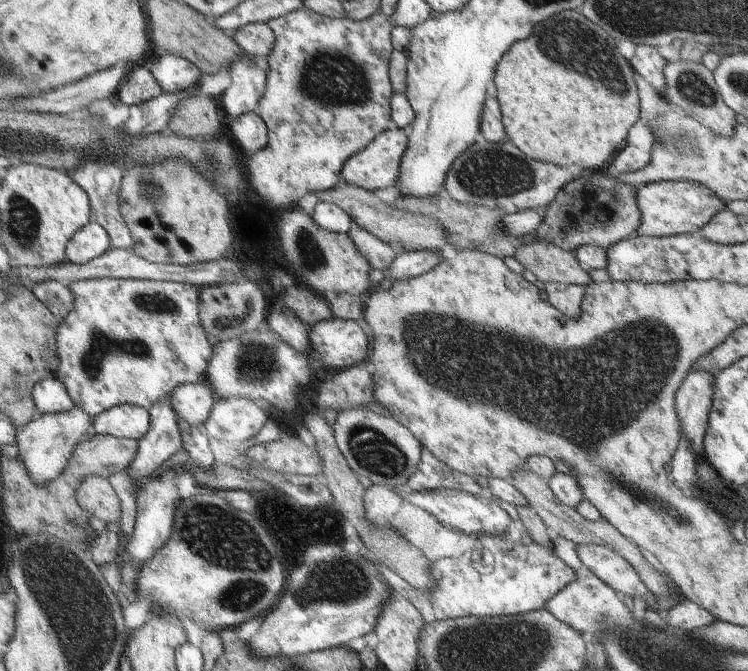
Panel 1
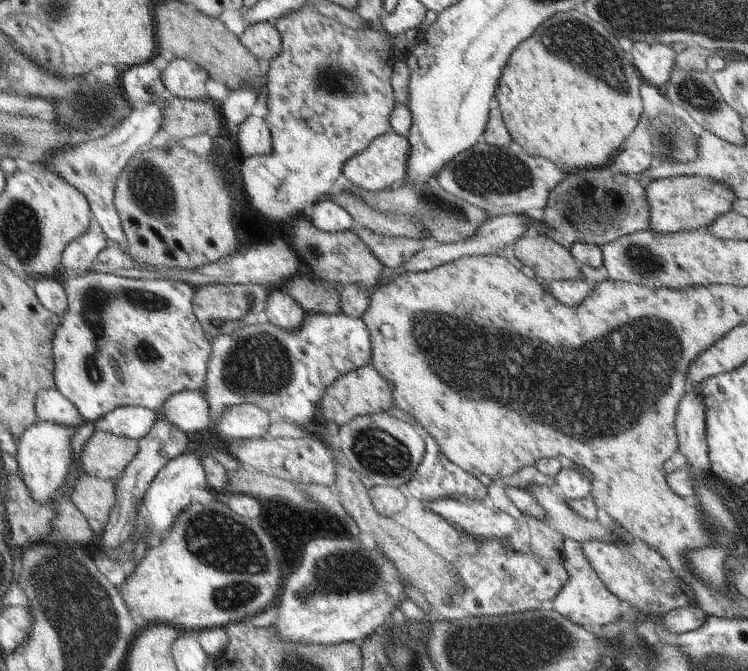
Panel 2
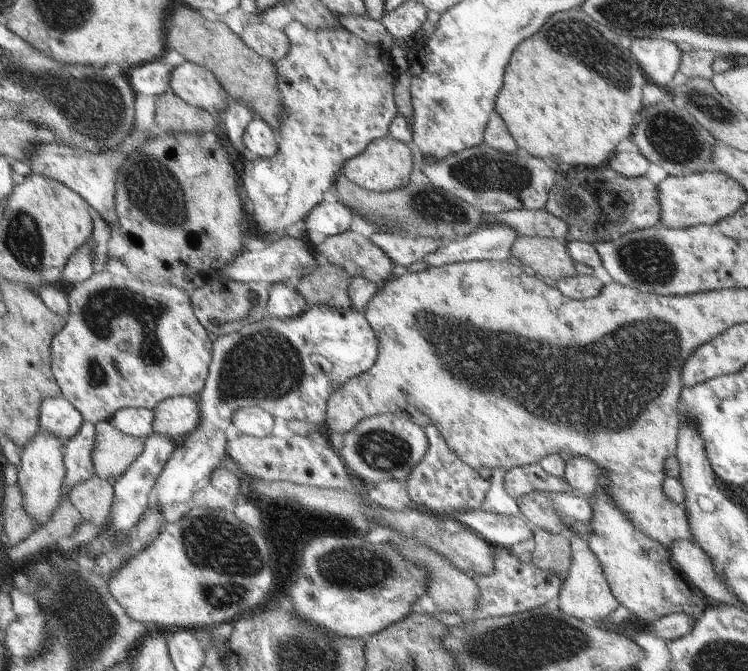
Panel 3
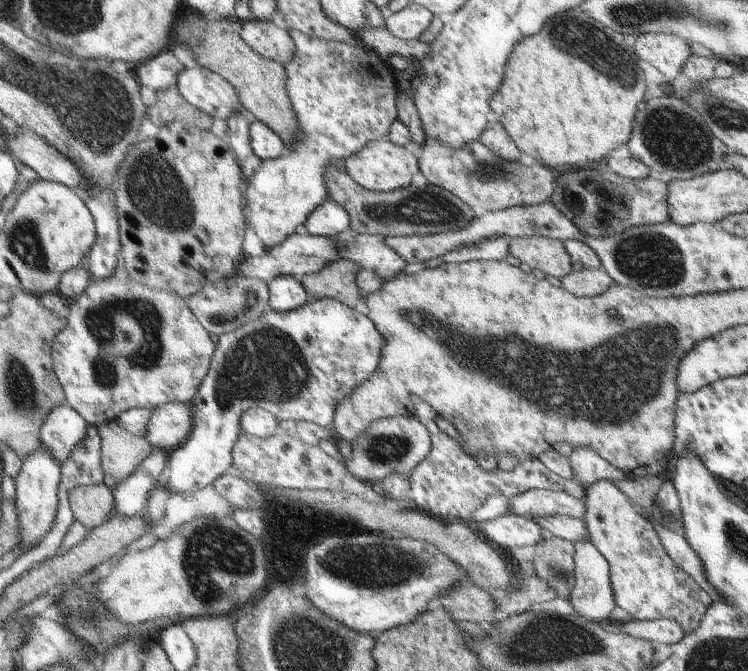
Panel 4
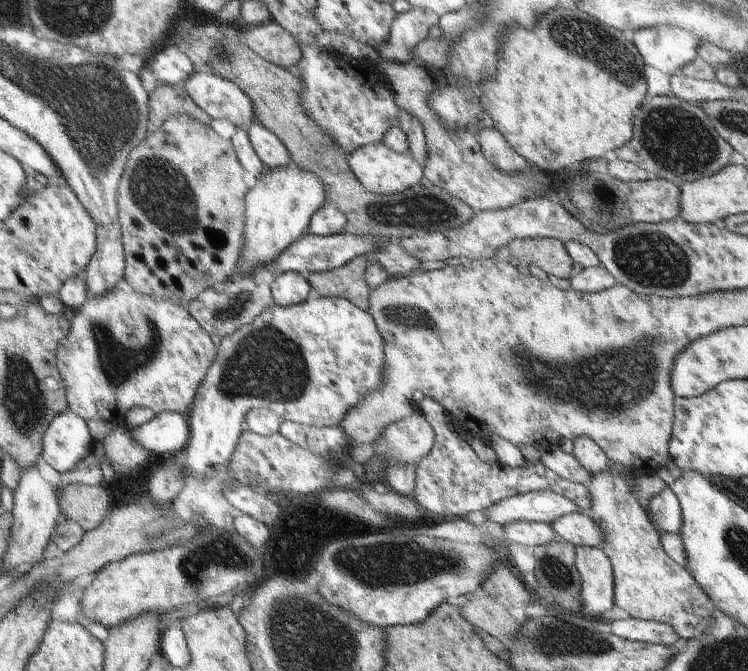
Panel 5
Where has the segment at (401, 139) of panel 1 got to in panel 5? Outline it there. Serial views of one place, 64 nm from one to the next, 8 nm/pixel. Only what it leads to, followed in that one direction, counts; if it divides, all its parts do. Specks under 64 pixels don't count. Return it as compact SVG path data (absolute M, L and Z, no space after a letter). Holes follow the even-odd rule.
M383 141L367 144L365 148L359 147L347 156L353 176L371 193L390 195L407 191L424 179L423 166L418 161L413 160L410 154L399 154L389 150Z

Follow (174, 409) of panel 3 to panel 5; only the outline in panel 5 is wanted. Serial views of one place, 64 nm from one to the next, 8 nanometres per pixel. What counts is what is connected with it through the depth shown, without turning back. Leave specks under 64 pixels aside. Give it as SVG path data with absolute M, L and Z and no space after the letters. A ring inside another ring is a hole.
M159 412L151 420L141 424L135 430L127 430L129 436L147 449L147 454L177 454L189 438L187 415L179 412Z

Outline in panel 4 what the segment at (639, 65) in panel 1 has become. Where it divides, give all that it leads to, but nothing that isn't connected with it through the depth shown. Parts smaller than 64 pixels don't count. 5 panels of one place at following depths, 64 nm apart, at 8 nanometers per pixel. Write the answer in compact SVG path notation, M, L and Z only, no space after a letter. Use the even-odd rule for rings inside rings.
M645 32L636 36L631 51L659 70L665 80L672 81L681 72L685 61L691 58L688 46L691 40L665 32Z

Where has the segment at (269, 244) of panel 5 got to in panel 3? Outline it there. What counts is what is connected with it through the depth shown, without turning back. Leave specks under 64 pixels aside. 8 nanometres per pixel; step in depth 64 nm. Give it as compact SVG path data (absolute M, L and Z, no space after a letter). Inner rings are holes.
M291 22L282 29L289 40L289 52L272 62L277 68L277 92L283 106L279 128L275 131L277 154L269 158L254 157L241 167L241 186L255 230L266 240L285 234L287 226L304 220L313 207L323 201L323 192L331 188L341 174L343 164L361 154L371 140L387 136L387 126L395 118L393 78L398 69L388 53L367 44L344 28L309 30L303 24Z

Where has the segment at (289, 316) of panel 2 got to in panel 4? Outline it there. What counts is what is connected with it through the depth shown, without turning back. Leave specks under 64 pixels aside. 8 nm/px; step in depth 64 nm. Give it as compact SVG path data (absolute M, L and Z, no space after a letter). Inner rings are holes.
M289 274L271 279L267 282L267 286L269 307L275 312L289 312L301 308L307 301L305 288Z

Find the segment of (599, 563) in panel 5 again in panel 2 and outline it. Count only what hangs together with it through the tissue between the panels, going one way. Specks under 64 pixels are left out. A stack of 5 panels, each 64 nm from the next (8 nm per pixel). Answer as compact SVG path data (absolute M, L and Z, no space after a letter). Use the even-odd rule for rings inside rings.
M563 537L561 558L563 558L565 572L568 572L568 582L560 588L557 596L553 598L553 610L561 614L563 618L567 618L569 622L583 626L585 629L587 629L587 626L593 626L593 624L605 626L605 624L611 624L611 622L619 622L619 608L617 608L619 600L600 580L595 570L591 568L591 564L587 562L587 558L581 552L580 543L571 540L571 538Z

